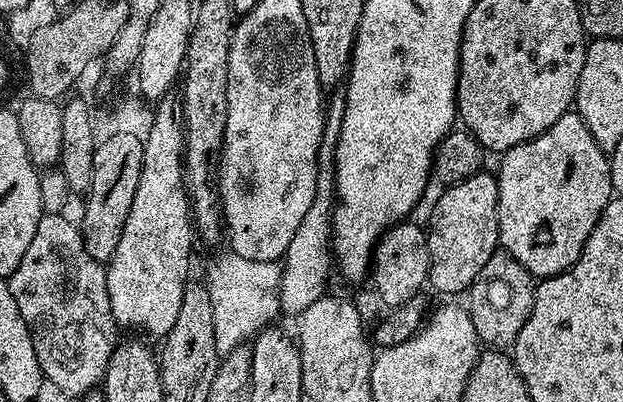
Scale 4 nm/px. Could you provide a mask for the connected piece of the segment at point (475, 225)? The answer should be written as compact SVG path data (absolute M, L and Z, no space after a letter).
M482 171L471 175L471 179L463 179L458 185L451 185L440 190L441 198L433 205L433 214L429 217L429 225L427 224L427 236L429 238L429 279L428 284L434 285L441 293L461 293L464 294L472 285L473 281L479 275L479 271L483 271L483 267L487 267L487 259L491 259L491 255L498 252L499 249L499 187L497 186L496 176L492 172Z

